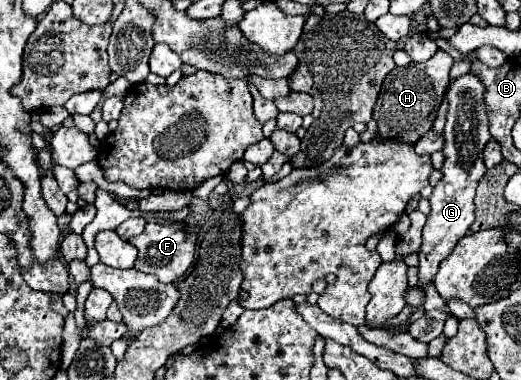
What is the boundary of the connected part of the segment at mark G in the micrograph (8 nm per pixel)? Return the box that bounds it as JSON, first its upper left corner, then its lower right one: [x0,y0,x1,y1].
[405,72,491,310]

